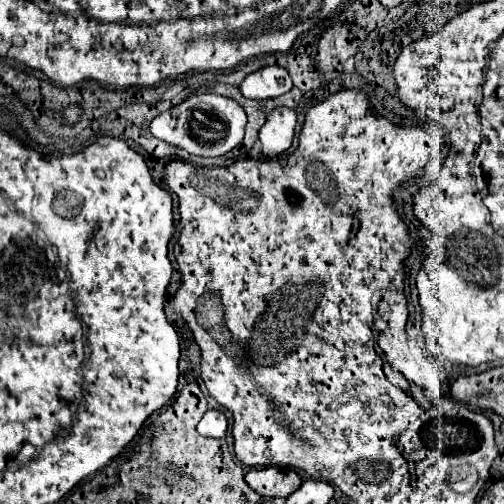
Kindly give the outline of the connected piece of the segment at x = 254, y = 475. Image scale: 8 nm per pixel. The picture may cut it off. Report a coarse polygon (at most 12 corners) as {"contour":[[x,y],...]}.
{"contour":[[250,469],[246,483],[262,497],[290,497],[294,471]]}

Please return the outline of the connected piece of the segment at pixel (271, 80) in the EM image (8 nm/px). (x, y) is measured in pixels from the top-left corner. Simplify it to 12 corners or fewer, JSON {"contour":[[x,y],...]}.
{"contour":[[284,67],[250,73],[240,91],[264,101],[292,89]]}

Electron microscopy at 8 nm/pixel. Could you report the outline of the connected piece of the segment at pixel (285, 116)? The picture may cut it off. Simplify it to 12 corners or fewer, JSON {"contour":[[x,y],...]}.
{"contour":[[276,107],[258,135],[262,155],[274,159],[292,145],[296,113]]}

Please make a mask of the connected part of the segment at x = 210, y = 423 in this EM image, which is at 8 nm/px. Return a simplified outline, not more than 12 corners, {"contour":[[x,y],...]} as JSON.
{"contour":[[208,409],[198,423],[204,437],[222,439],[226,435],[226,415]]}

